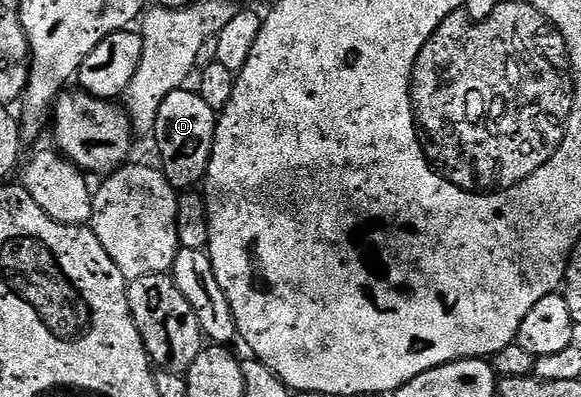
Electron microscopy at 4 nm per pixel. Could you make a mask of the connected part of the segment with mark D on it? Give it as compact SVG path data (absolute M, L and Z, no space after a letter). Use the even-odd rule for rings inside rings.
M182 87L172 92L162 102L156 119L154 141L160 151L159 167L164 177L177 190L192 190L208 175L210 158L214 150L214 134L218 113L206 102L202 102L199 92ZM189 91L189 92L188 92Z

